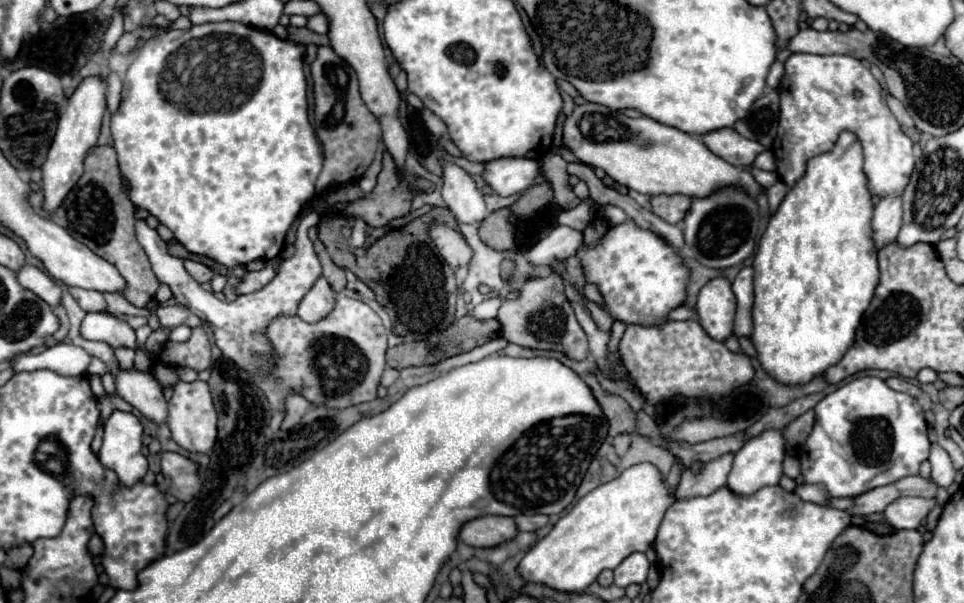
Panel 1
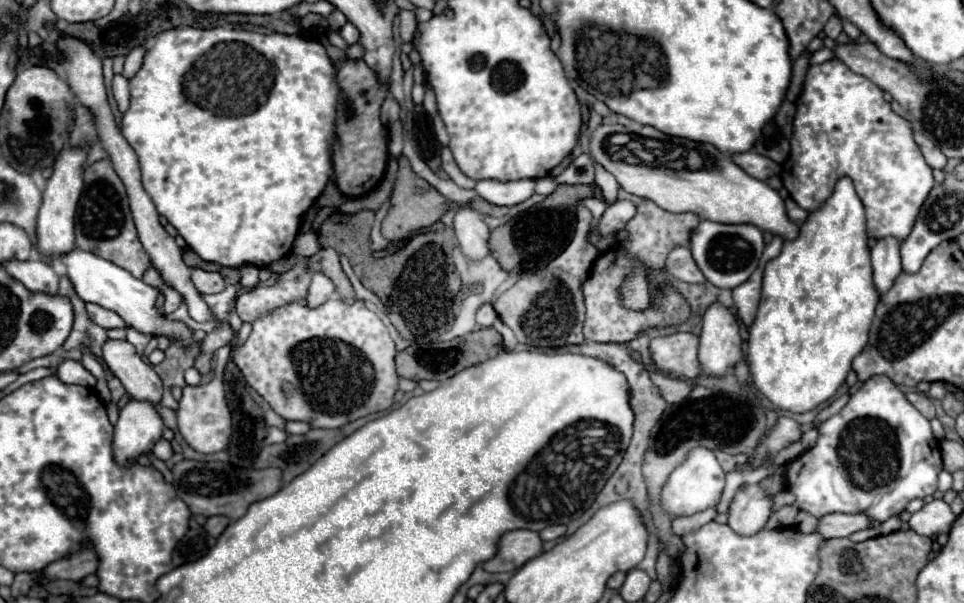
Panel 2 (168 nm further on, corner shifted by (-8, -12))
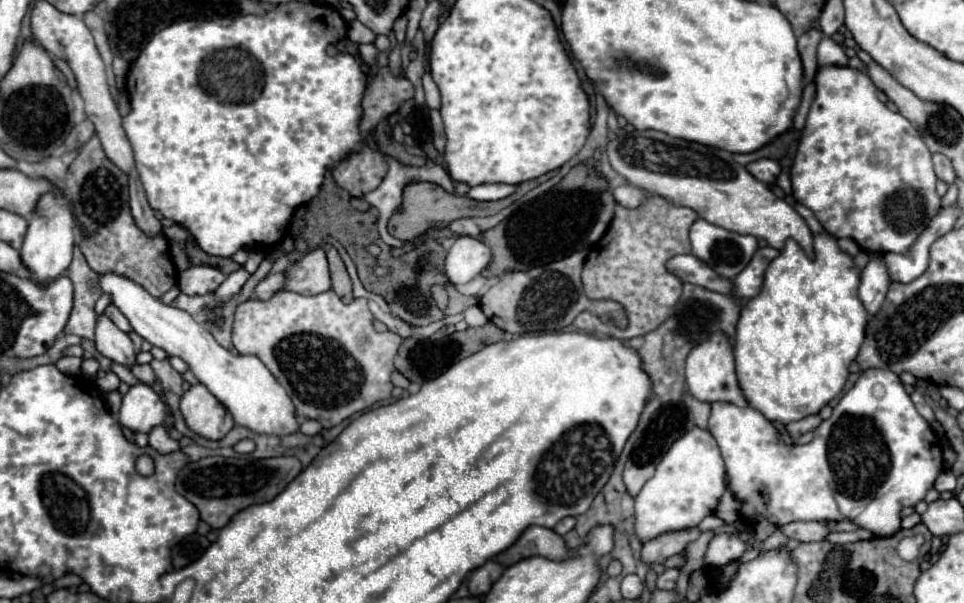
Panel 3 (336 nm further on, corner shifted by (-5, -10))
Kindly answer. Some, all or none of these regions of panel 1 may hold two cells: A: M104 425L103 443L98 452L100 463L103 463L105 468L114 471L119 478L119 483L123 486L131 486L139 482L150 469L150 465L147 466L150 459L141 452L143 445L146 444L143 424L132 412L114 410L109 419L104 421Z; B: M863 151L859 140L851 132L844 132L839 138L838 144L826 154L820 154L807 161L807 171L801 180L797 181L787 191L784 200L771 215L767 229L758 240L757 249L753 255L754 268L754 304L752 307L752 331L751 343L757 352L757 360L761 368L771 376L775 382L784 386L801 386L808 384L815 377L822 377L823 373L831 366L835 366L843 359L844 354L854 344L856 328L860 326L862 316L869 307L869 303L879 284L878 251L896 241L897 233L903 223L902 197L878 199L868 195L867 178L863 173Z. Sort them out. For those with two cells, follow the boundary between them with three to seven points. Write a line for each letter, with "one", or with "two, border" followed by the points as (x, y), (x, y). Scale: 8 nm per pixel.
A: one
B: two, border (875, 200), (871, 217), (871, 235), (873, 247), (877, 251)

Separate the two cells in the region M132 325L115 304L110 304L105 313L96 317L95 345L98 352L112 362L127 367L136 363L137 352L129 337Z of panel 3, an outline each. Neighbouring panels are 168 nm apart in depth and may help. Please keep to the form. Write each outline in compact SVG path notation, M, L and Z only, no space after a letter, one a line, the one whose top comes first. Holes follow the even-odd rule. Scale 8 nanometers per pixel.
M110 304L108 307L105 309L105 313L108 317L110 317L110 320L118 326L122 332L125 334L129 334L129 332L132 332L132 325L130 324L130 321L128 321L128 318L120 312L120 309L115 306L115 304Z
M106 313L96 317L95 345L97 351L112 362L129 368L137 364L137 352L129 334L122 332Z

